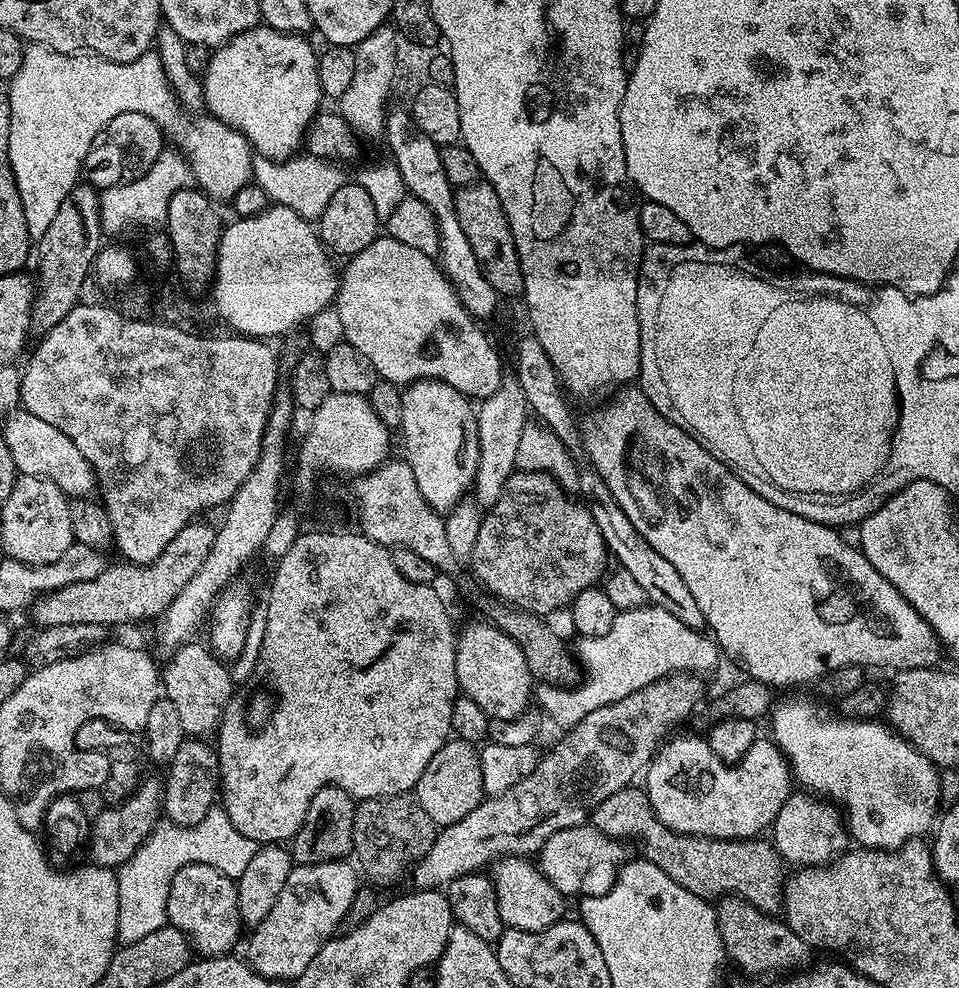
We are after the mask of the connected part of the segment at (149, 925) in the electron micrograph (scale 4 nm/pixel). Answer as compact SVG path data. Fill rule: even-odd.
M222 806L211 808L202 822L189 828L171 822L157 823L140 843L140 849L125 864L121 864L116 872L117 941L121 945L138 942L138 938L146 938L146 934L154 934L154 930L168 924L166 902L170 898L170 882L174 882L174 874L178 874L182 866L209 864L226 870L233 878L239 878L242 870L246 870L246 866L254 858L257 847L250 838L246 838L246 834L238 834L238 830L234 830L234 822L230 822Z

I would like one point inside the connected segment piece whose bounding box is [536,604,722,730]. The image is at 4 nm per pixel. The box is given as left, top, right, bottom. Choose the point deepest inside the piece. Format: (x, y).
(644, 644)

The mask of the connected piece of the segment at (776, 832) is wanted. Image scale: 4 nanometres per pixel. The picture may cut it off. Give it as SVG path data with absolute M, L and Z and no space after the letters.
M804 790L793 791L792 795L786 798L782 810L778 810L772 823L770 839L785 865L796 864L795 866L800 868L815 868L828 864L841 855L850 844L846 820L841 809L835 803Z

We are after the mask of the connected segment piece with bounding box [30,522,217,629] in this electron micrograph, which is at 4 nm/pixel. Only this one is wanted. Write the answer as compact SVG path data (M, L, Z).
M193 522L178 530L178 534L174 534L174 538L166 542L166 550L162 550L162 554L158 554L154 562L109 563L100 571L98 578L90 578L90 582L74 582L74 586L62 586L62 590L40 596L30 609L31 623L37 629L75 624L113 626L112 624L128 624L131 620L163 617L186 582L201 569L203 560L210 553L211 544L215 541L217 529L200 523Z

